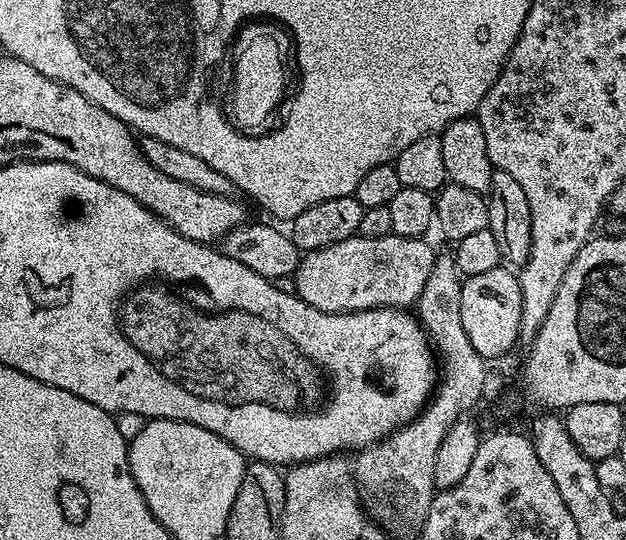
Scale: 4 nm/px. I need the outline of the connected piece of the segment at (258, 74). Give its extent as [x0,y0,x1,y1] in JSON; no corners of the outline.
[226,19,294,135]

